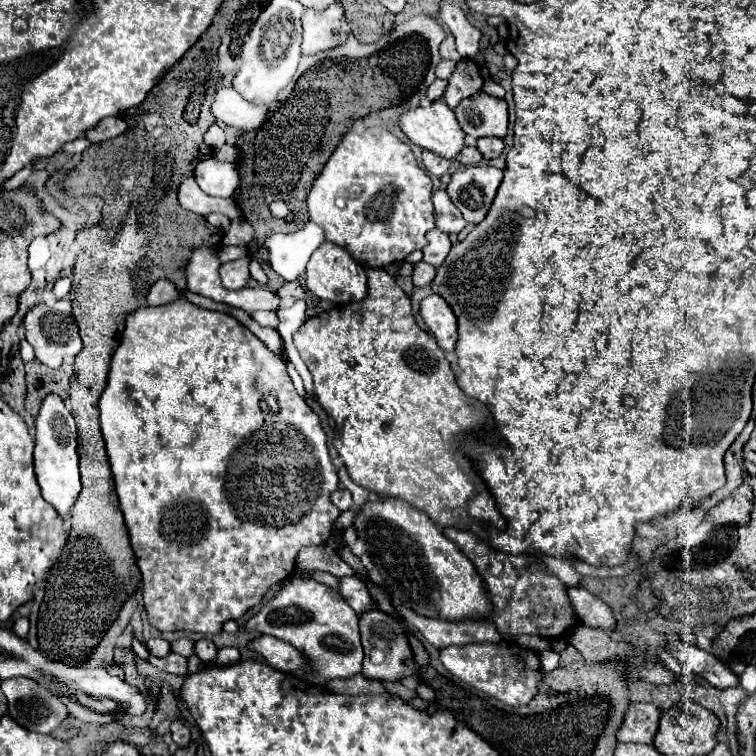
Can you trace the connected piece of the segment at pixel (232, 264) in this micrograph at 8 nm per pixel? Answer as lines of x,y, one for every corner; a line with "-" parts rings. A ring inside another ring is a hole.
242,257
236,261
228,261
220,267
220,277
222,277
222,285
226,289
238,291
244,289
246,283
250,281
250,257

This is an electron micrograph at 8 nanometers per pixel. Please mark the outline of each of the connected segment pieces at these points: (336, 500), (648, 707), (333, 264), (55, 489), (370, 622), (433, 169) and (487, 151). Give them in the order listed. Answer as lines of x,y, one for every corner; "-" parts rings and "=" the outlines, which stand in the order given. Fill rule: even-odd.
344,487
336,489
336,491
332,493
332,503
334,503
340,511
350,509
350,507
352,507
352,495
350,495
350,491
344,489
=
630,703
616,739
618,743
652,743
658,721
660,713
652,703
=
324,241
310,257
306,267
306,287
318,297
328,299
336,305
346,305
364,299
366,295
366,271
360,263
346,251
340,249
340,245
334,245
330,241
=
48,395
36,417
34,467
36,467
36,477
38,477
38,485
42,489
44,501
48,501
62,519
70,517
70,511
82,489
76,441
78,441
78,433
76,433
76,423
74,423
72,413
64,407
64,401
60,397
=
368,609
360,615
360,637
362,637
362,647
364,647
364,677
374,679
374,681
396,681
402,675
408,675
414,671
414,661
412,661
412,649
408,645
408,639
404,635
404,629
400,627
398,621
394,621
390,615
378,611
378,609
-
374,649
380,649
384,653
382,663
374,663
370,659
370,653
=
424,151
422,153
422,163
424,163
426,171
430,175
434,175
434,177
442,177
450,169
450,165
452,165
450,159
444,159
440,155
434,155
432,151
=
482,137
476,141
476,147
484,155
484,159
494,159
502,153
504,143
502,143
502,139
496,139
496,137

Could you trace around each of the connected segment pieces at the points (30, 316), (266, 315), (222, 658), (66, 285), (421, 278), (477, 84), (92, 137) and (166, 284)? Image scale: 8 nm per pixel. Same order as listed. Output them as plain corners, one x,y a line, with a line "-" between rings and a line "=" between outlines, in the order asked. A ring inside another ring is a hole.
56,301
52,307
50,305
36,305
32,307
26,317
26,341
34,347
36,359
50,369
58,369
62,365
64,355
76,355
82,349
82,339
78,335
78,325
72,317
72,307
70,301
=
258,311
258,313
252,313
252,317
264,327
278,327
278,315
272,311
=
222,647
222,649
218,649
216,663
220,667
230,667
230,665
238,663
238,659
240,659
240,649
238,647
=
68,277
58,279
54,283
54,295
56,295
56,299
66,299
68,293
70,293
70,285
72,285
72,281
=
420,261
420,263
416,263
416,265
414,265
412,281
414,281
414,285
416,285
416,287
426,287
426,285
430,285
430,283
432,283
434,275
436,275
436,269
434,269
432,265
428,265
428,263
=
462,59
458,61
454,73
450,75
448,79
448,87
444,91
444,101
450,109
454,109
464,97
472,97
476,93
480,93
482,89
482,75
478,71
478,65
476,61
468,61
468,59
=
106,117
106,119
98,121
98,125
94,125
92,129
86,131
86,139
90,143
102,143
106,139
118,137
124,131
126,131
126,123
120,117
=
160,279
150,287
146,301
148,301
148,305
164,305
164,303
172,303
178,297
180,297
178,289
170,281

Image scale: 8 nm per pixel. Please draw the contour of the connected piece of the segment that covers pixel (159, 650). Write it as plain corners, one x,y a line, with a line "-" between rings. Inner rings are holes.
148,639
146,641
146,649
154,657
166,657
170,653
170,643
164,641
164,639

